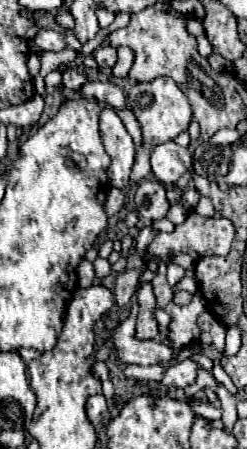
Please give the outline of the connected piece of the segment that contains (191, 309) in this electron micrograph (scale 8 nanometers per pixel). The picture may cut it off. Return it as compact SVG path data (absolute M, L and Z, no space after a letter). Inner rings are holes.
M199 294L199 298L191 300L187 306L179 306L169 302L165 306L165 312L171 316L171 322L167 326L167 338L173 344L173 348L183 348L191 342L199 340L199 326L197 326L197 316L205 310L205 300Z

